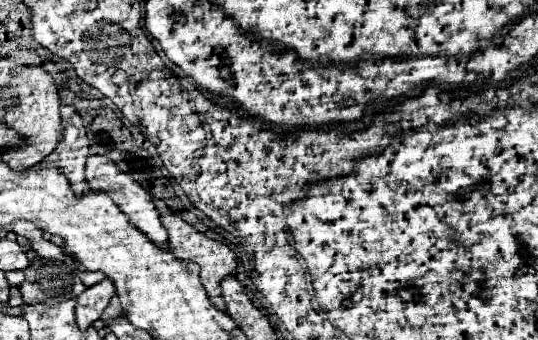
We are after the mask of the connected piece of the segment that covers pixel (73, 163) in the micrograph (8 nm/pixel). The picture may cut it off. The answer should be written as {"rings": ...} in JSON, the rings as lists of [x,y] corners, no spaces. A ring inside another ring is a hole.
{"rings":[[[61,107],[61,127],[63,135],[57,145],[57,149],[45,159],[47,163],[53,163],[69,183],[81,183],[85,181],[85,161],[89,155],[89,139],[83,127],[81,117],[73,107]]]}

